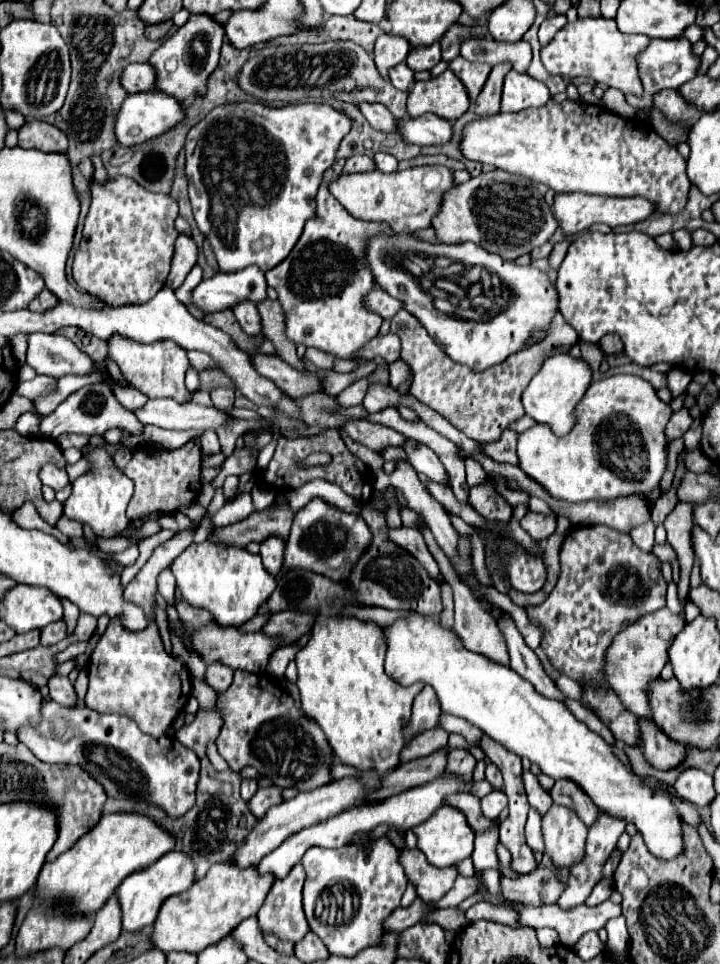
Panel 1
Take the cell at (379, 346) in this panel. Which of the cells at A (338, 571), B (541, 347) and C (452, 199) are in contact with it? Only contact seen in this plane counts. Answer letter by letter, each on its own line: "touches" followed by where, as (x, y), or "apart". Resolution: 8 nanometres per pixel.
A: apart
B: touches (400, 341)
C: apart

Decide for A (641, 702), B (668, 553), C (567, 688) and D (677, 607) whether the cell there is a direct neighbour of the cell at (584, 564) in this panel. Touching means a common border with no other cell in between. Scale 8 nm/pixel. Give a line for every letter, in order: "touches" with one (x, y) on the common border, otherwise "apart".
A: touches (614, 637)
B: touches (656, 557)
C: touches (570, 677)
D: touches (665, 594)

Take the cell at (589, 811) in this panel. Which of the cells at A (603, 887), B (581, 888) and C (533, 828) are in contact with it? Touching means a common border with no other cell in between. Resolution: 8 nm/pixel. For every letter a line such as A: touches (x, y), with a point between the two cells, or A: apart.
A: apart
B: touches (595, 821)
C: apart

